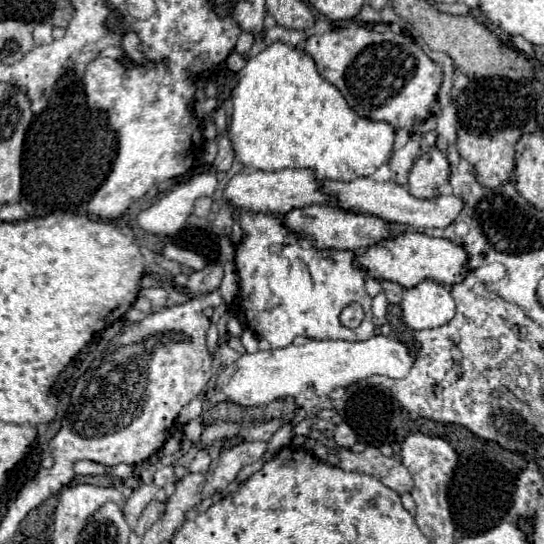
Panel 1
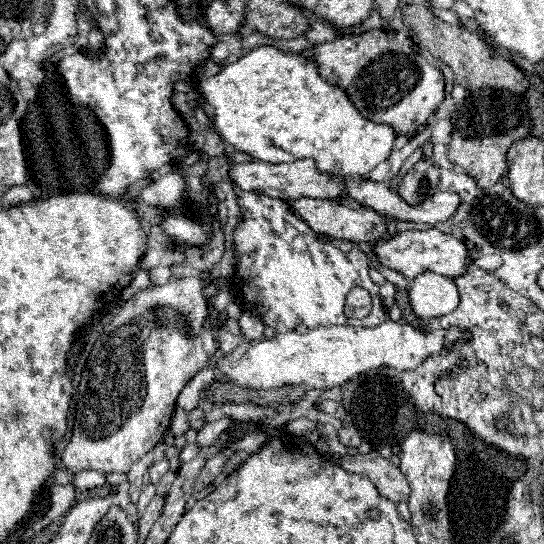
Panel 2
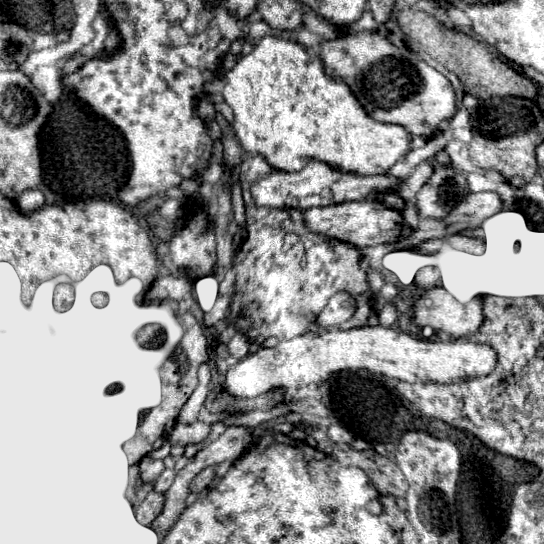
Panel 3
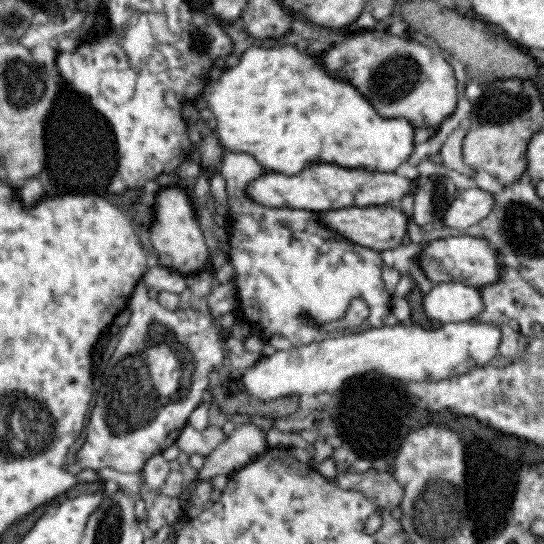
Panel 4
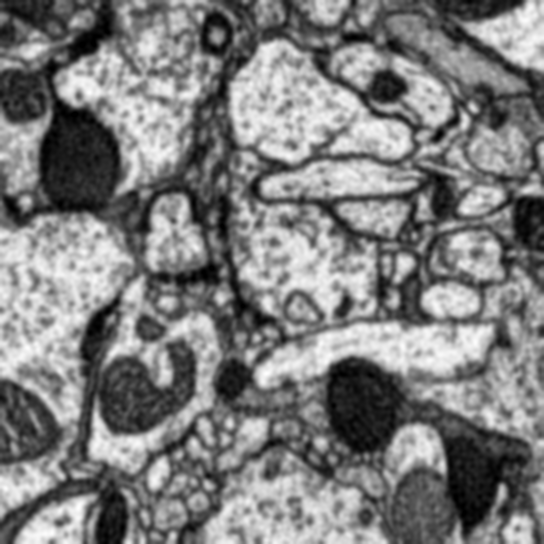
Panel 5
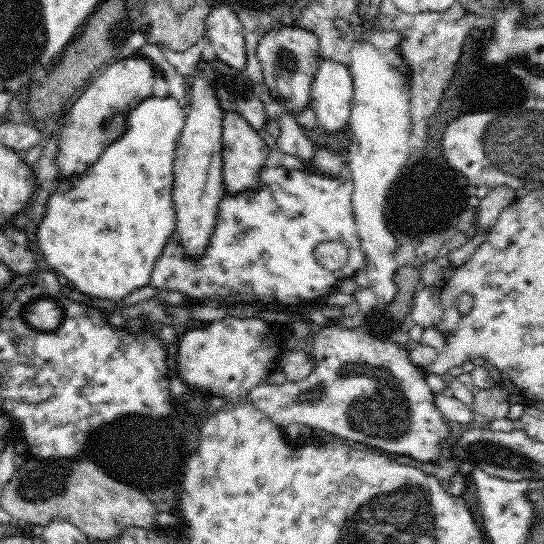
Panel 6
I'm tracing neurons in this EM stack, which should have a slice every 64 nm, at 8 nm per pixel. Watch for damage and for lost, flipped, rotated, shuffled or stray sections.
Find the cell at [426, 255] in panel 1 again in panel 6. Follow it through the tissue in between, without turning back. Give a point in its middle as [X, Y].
[287, 59]

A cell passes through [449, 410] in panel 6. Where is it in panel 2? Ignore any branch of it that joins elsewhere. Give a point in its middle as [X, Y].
[157, 472]

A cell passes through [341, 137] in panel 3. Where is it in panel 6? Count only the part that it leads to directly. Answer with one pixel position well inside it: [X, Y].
[106, 232]

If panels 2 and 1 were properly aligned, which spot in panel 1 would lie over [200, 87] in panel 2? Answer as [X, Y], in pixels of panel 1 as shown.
[227, 86]

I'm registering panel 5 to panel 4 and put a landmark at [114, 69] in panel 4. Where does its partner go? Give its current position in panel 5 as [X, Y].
[120, 75]

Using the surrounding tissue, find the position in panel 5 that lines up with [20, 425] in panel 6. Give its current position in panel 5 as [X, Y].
[86, 45]

